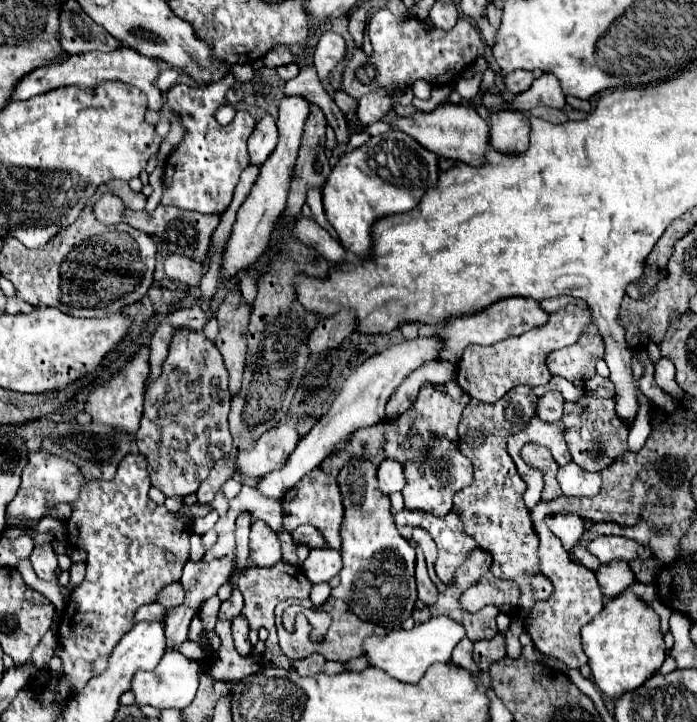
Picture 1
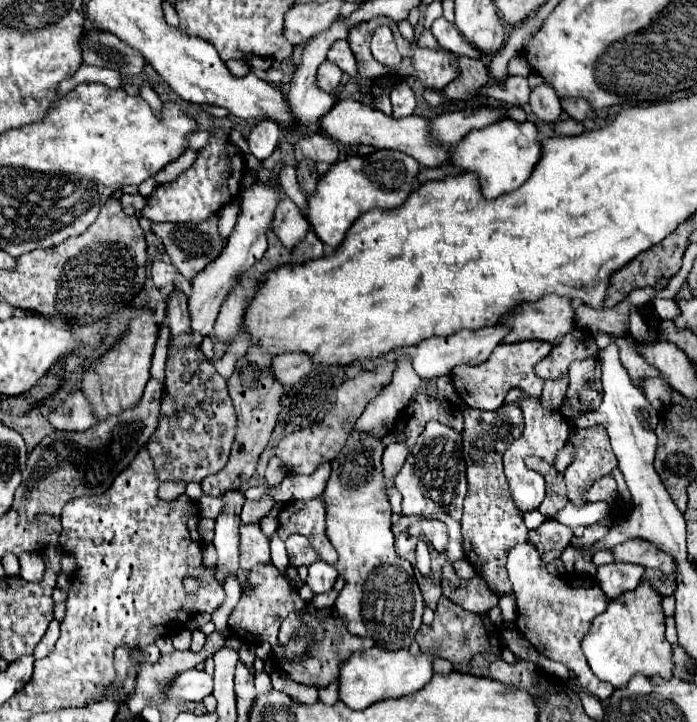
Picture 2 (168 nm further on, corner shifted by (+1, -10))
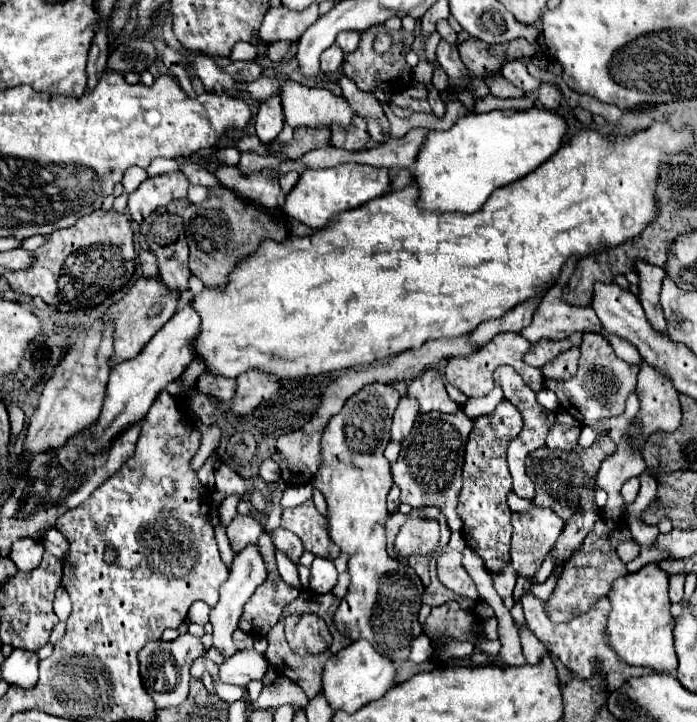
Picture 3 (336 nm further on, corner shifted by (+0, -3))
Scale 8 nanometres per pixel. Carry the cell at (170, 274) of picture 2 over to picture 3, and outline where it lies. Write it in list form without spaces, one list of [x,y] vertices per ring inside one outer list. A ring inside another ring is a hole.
[[[145,250],[139,254],[139,264],[141,264],[141,270],[147,278],[157,278],[159,276],[159,268],[157,268],[157,256],[151,252],[151,250]]]

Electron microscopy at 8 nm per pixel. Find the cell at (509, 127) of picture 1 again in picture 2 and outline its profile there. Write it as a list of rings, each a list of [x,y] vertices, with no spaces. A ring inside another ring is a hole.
[[[500,119],[498,123],[490,123],[490,127],[470,131],[470,135],[454,147],[454,163],[450,167],[456,173],[474,173],[484,199],[496,199],[502,193],[518,189],[530,177],[538,155],[542,155],[538,143],[538,129],[532,121],[516,123],[512,119]]]

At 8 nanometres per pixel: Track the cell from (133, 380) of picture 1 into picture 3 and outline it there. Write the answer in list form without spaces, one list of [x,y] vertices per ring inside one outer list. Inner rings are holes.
[[[139,278],[139,282],[135,282],[135,286],[127,292],[127,296],[117,304],[113,304],[103,316],[103,322],[113,326],[113,338],[115,338],[115,352],[113,352],[115,360],[111,360],[111,366],[115,366],[115,362],[139,356],[141,348],[175,314],[175,310],[177,310],[177,296],[167,296],[167,288],[163,288],[159,278]],[[151,306],[161,306],[161,312],[157,316],[149,316]]]

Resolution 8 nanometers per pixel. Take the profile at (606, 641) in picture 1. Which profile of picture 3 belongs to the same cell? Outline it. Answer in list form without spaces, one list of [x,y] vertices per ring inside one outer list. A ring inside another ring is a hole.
[[[649,564],[635,574],[627,574],[615,580],[609,602],[611,614],[607,620],[605,636],[613,652],[631,666],[647,666],[657,672],[675,672],[677,670],[677,654],[673,646],[673,626],[675,618],[669,614],[669,596],[667,596],[669,576],[657,566]]]

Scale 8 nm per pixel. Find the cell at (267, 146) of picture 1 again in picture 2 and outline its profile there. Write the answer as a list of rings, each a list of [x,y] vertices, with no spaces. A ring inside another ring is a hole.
[[[262,119],[248,135],[248,145],[250,145],[250,153],[254,157],[258,157],[260,161],[264,161],[266,157],[272,155],[272,151],[276,149],[276,143],[280,139],[280,129],[274,121],[270,119]]]

